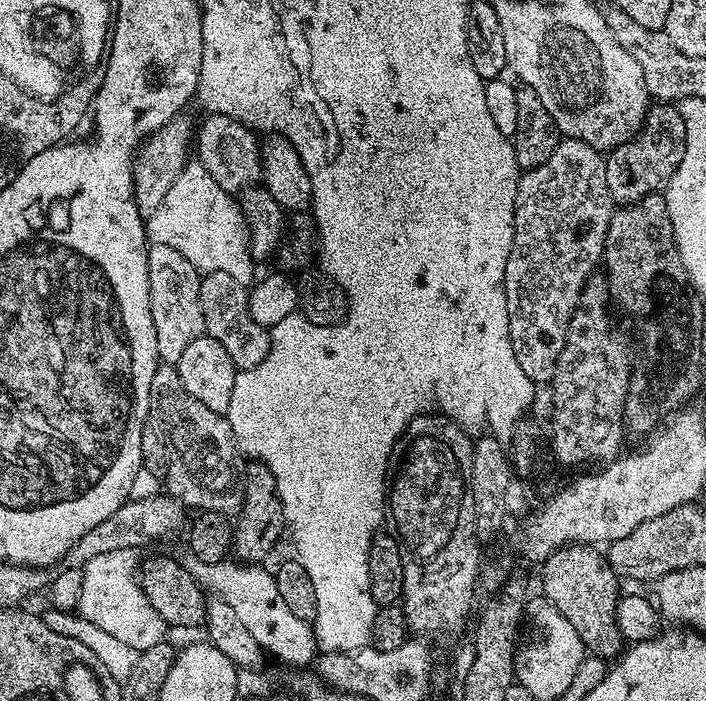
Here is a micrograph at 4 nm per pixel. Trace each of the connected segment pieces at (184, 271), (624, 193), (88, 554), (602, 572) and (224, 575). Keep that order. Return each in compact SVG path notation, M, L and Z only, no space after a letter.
M152 244L148 250L148 281L150 282L150 314L156 331L156 354L161 364L176 365L178 358L194 338L205 335L202 306L198 302L201 273L178 250Z
M656 102L648 109L647 123L653 124L653 132L644 130L634 140L627 140L622 146L607 153L606 186L610 189L613 205L633 204L650 194L667 189L676 167L682 162L686 146L686 122L682 122L679 107L672 102Z
M167 494L142 498L141 500L129 499L106 522L98 522L94 530L87 534L82 534L82 538L67 554L66 564L70 568L83 569L90 558L98 558L98 554L107 554L109 550L124 550L126 548L143 549L143 544L148 544L151 540L164 540L167 536L172 536L180 527L183 529L184 515L186 509L183 504L178 503L174 497Z
M570 543L546 557L540 569L543 596L558 606L562 618L574 626L585 649L606 662L619 657L626 644L616 624L616 607L622 597L622 584L608 564L607 555L591 544Z
M194 558L189 561L186 567L201 588L224 599L233 607L250 636L265 653L288 664L294 664L292 666L296 668L307 667L315 661L318 644L312 630L313 625L304 619L295 618L287 609L286 602L278 592L275 575L269 569L266 571L261 565L247 564L230 558L222 559L218 563L206 563Z

